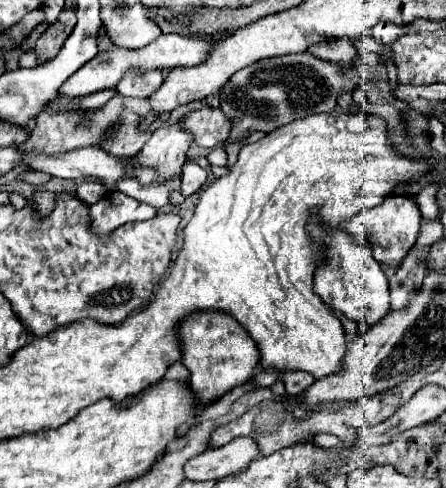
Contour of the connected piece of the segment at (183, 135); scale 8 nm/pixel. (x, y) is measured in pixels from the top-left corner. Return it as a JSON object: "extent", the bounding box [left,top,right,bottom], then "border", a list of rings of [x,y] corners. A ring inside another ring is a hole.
{"extent":[136,123,192,185],"border":[[[170,123],[152,133],[152,137],[136,153],[136,159],[140,159],[140,163],[148,163],[148,167],[156,167],[156,171],[160,171],[160,179],[156,179],[154,185],[162,185],[172,177],[180,177],[186,161],[184,153],[188,151],[190,143],[192,135],[178,123]]]}

